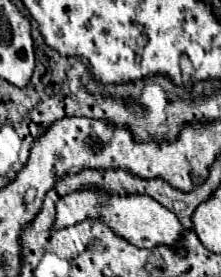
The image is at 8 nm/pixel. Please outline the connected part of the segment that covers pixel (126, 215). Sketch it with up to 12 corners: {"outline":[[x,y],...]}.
{"outline":[[62,195],[52,229],[104,221],[136,247],[174,245],[182,225],[148,195]]}

